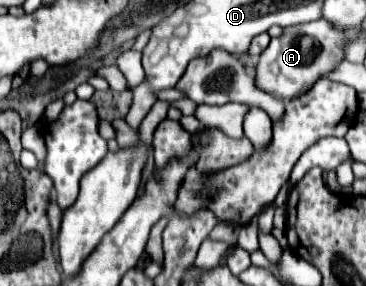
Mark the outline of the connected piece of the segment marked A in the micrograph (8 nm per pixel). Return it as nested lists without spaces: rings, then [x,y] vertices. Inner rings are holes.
[[[322,18],[284,28],[282,36],[272,38],[268,48],[258,56],[256,86],[264,92],[276,92],[284,100],[294,98],[304,86],[314,84],[318,78],[334,70],[340,62],[340,56],[336,58],[336,44],[340,44],[340,32],[336,32],[336,28],[328,28],[328,22]]]

